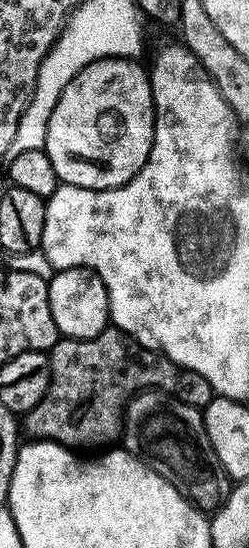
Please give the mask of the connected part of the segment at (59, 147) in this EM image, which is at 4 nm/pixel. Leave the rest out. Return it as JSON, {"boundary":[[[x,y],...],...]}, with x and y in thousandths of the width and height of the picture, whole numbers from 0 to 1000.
{"boundary":[[[430,102],[418,109],[382,109],[373,117],[349,117],[281,148],[265,157],[265,164],[249,164],[249,172],[201,208],[193,243],[185,245],[185,259],[173,268],[177,276],[193,279],[201,296],[217,296],[217,318],[241,336],[293,336],[333,343],[470,343],[502,336],[522,325],[538,325],[538,318],[554,318],[554,310],[586,296],[586,288],[610,272],[610,254],[627,235],[627,195],[610,192],[610,148],[598,133],[586,130],[582,119],[574,124],[570,119],[546,115],[562,113],[494,102]]]}

